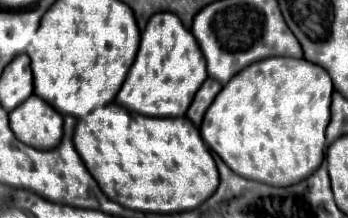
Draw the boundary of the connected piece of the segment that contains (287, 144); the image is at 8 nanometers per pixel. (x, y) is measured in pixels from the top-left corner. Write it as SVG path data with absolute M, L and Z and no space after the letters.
M266 58L244 68L220 90L204 114L200 134L236 174L270 186L290 186L312 174L324 160L324 130L330 122L332 92L332 80L318 64L296 58Z

